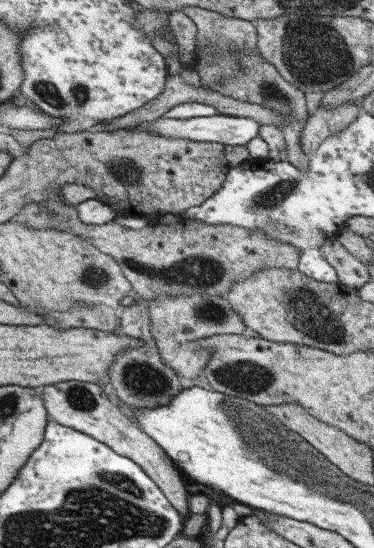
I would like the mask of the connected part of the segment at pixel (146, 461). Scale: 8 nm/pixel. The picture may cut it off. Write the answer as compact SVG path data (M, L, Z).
M64 381L64 383L52 383L42 387L42 399L48 415L66 427L72 427L78 433L84 433L104 445L108 445L112 451L120 453L122 457L132 459L136 465L140 465L152 481L164 491L164 495L170 499L172 507L180 511L180 515L188 517L188 495L186 495L186 477L180 473L180 469L172 463L172 459L164 453L164 449L148 437L138 425L132 425L132 421L108 399L102 387L96 383L78 383L78 381Z

